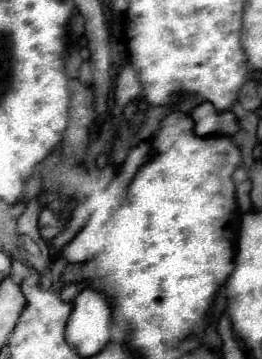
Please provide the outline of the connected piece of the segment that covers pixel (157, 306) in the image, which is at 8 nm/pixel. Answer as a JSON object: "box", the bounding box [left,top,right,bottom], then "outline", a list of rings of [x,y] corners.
{"box":[64,112,240,342],"outline":[[[172,112],[162,122],[152,140],[152,160],[138,170],[122,206],[110,220],[114,230],[110,232],[106,248],[100,256],[82,266],[70,266],[64,274],[66,282],[76,282],[76,278],[80,278],[106,294],[112,308],[130,320],[130,324],[138,324],[148,316],[160,318],[166,338],[172,342],[204,330],[206,310],[210,308],[216,290],[234,270],[234,232],[230,220],[236,212],[236,196],[232,172],[240,164],[240,150],[228,136],[200,138],[192,134],[192,126],[194,122],[190,116],[180,112]]]}

